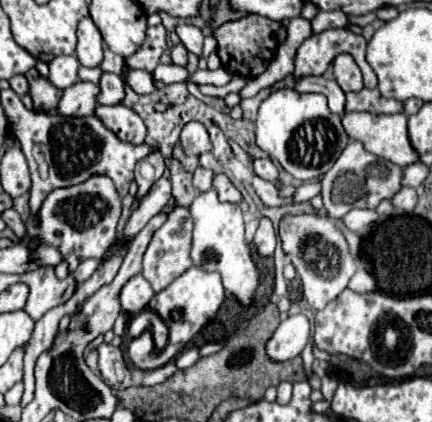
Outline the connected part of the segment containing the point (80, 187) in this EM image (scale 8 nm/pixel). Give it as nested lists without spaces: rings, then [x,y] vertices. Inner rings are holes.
[[[91,176],[87,182],[53,190],[41,210],[39,210],[39,226],[33,224],[33,236],[39,234],[43,244],[55,246],[61,250],[63,258],[69,262],[69,270],[73,272],[83,260],[97,258],[109,250],[117,236],[117,220],[121,216],[121,198],[107,176]]]

